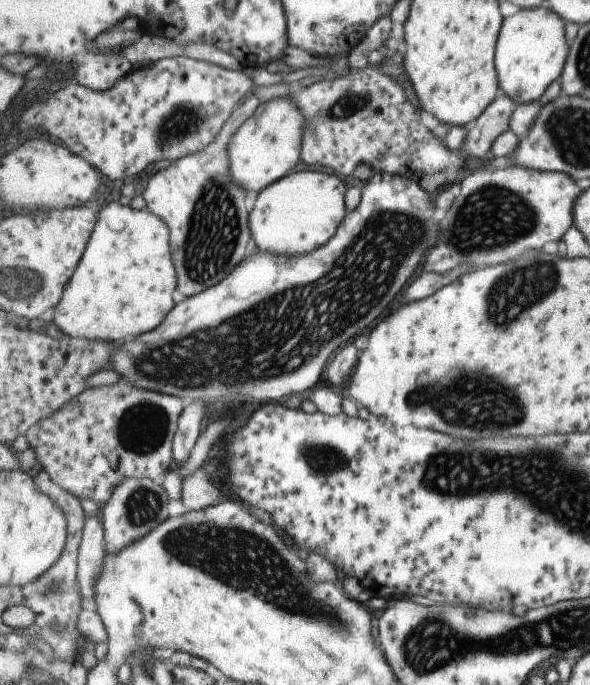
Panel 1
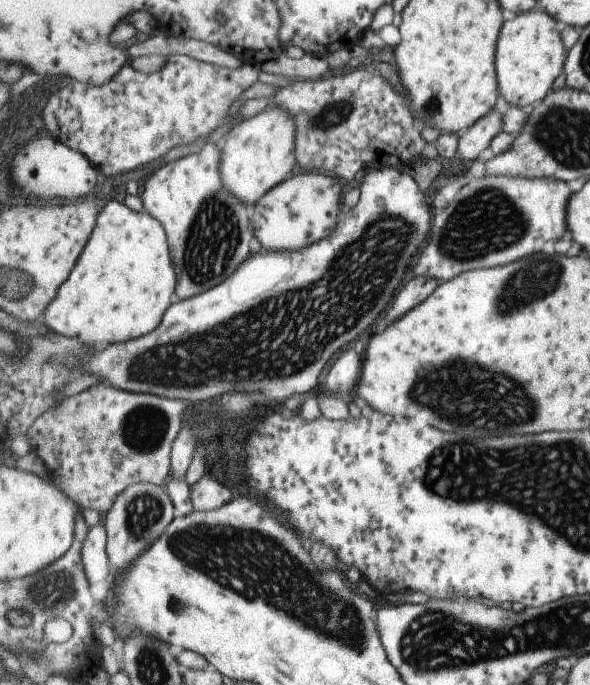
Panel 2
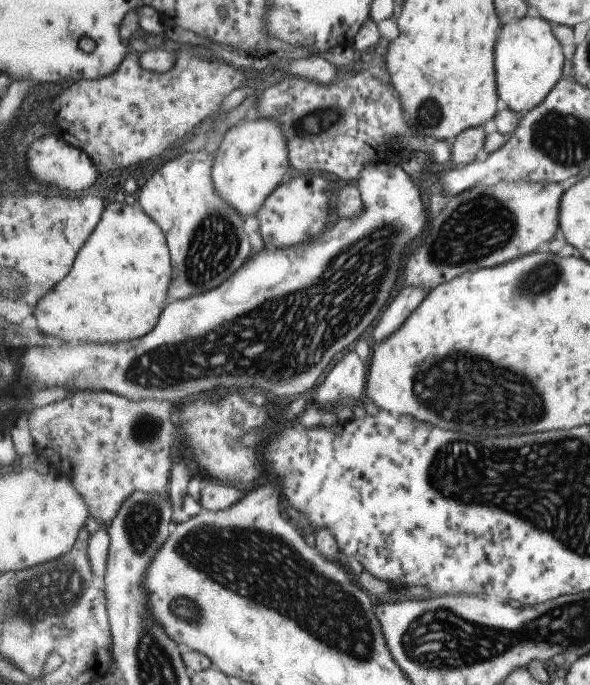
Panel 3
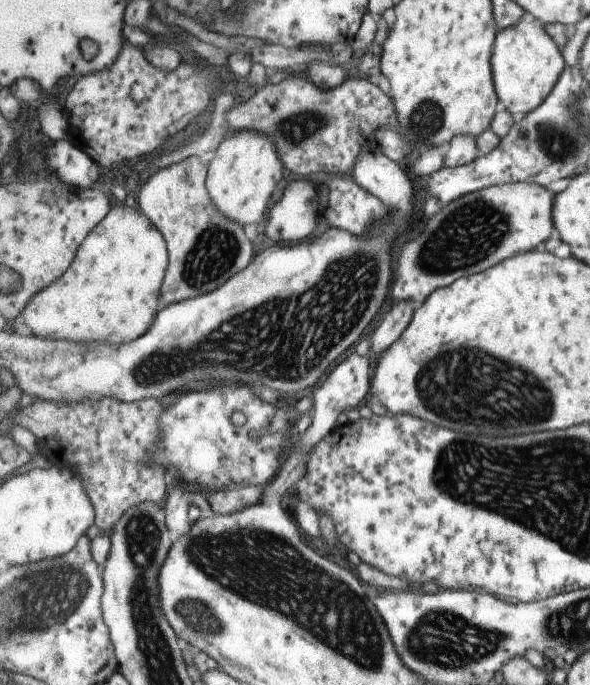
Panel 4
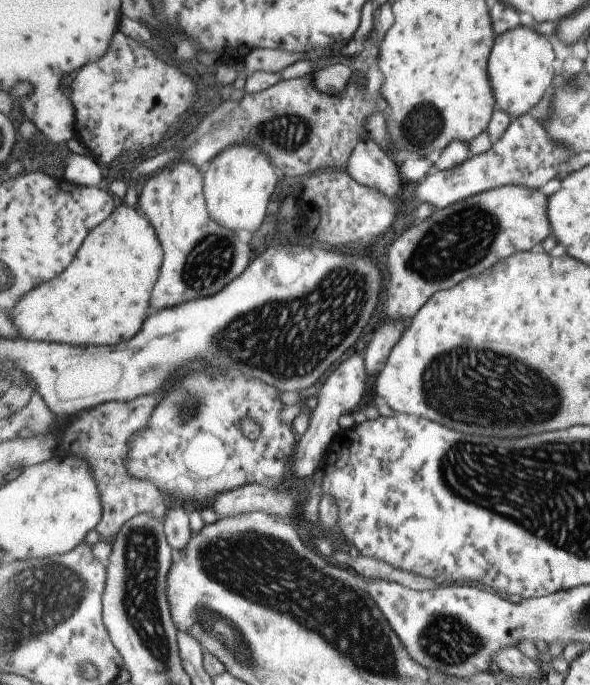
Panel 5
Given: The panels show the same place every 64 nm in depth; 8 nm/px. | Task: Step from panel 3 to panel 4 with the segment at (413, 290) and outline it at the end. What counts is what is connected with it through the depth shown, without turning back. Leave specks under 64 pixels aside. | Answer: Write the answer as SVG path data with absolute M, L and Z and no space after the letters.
M415 302L393 303L370 338L369 352L372 363L381 358L381 354L387 352L387 348L391 348L391 344L395 344L399 336L407 330L416 309Z

